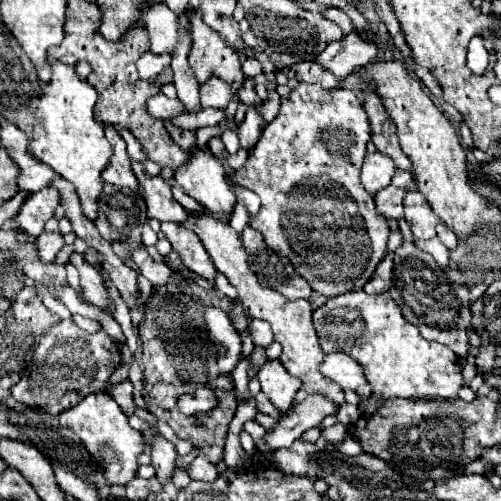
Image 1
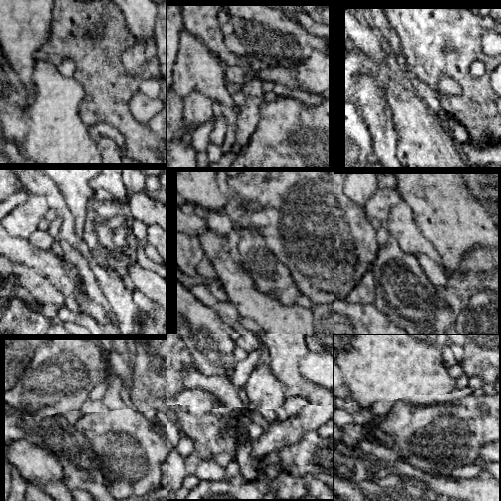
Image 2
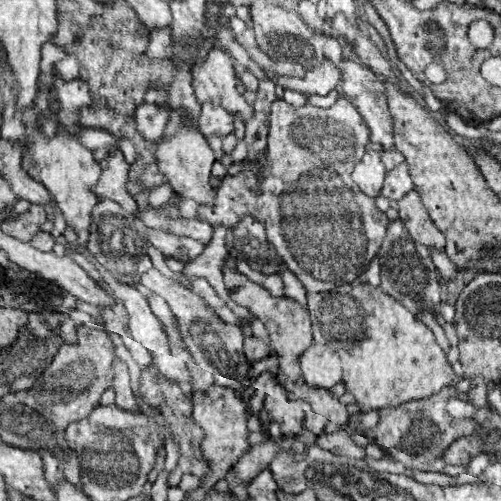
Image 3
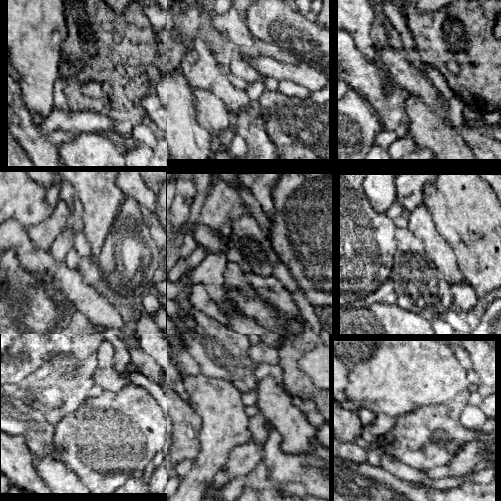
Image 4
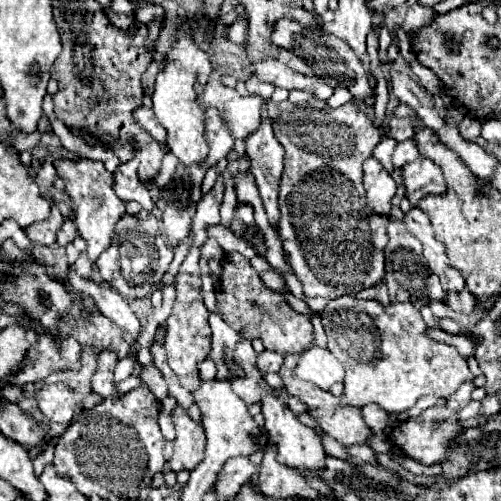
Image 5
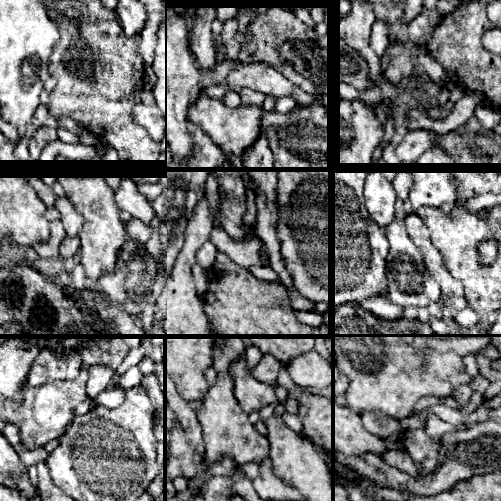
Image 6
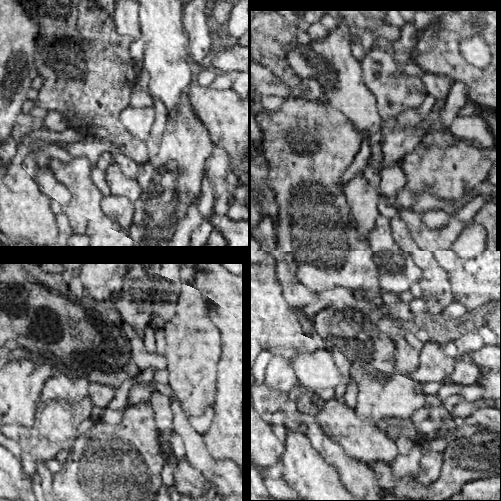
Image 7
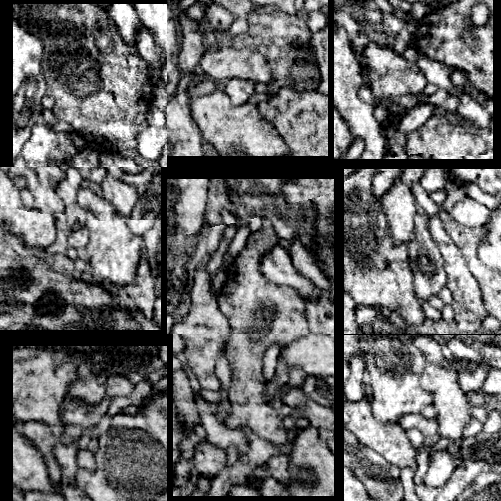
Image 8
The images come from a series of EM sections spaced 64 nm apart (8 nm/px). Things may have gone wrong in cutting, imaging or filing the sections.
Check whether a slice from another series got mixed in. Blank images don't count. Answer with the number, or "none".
none

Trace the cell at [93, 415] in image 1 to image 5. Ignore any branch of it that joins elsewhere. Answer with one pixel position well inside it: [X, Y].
[119, 442]

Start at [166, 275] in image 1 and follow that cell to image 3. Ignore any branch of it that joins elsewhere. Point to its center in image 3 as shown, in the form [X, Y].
[218, 347]

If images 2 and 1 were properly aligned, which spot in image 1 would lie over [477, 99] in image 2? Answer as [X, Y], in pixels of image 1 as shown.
[478, 89]

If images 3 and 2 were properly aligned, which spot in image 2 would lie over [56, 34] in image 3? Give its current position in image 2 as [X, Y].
[48, 43]

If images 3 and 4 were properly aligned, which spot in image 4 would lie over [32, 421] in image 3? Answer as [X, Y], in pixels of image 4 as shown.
[22, 409]

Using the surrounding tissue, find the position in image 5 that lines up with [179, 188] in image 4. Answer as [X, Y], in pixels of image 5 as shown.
[178, 185]

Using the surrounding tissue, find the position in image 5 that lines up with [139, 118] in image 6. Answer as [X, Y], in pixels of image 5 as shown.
[141, 126]

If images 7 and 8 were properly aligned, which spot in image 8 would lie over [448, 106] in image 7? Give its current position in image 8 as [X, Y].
[443, 94]

